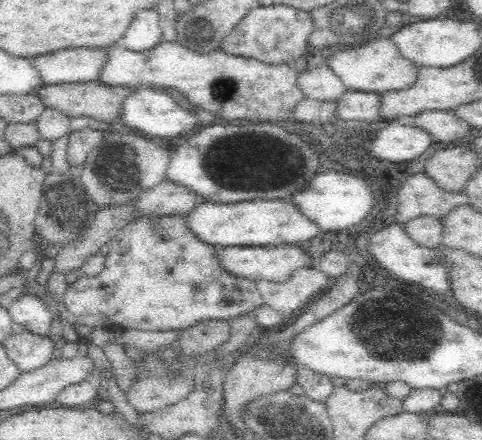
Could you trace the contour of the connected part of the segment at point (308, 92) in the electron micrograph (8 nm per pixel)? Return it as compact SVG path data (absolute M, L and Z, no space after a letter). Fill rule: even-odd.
M314 62L307 69L297 72L296 84L306 98L322 102L334 101L347 90L322 62Z

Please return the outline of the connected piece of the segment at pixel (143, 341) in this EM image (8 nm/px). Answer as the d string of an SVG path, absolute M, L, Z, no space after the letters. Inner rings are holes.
M115 328L114 333L118 344L131 344L146 353L164 344L177 343L180 335L178 330L147 331L133 328Z

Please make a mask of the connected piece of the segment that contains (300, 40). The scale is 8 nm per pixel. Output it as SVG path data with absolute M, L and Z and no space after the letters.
M286 5L258 6L250 9L236 28L224 38L220 50L229 55L253 58L265 65L279 65L312 52L308 37L314 29L315 19L311 12Z

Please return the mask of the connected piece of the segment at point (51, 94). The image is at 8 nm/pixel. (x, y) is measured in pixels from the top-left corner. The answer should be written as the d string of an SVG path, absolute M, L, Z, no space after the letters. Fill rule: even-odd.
M98 80L87 83L62 83L55 85L41 85L34 90L34 95L40 97L40 101L47 108L56 108L69 118L88 116L100 120L106 124L117 123L121 116L121 103L128 94L132 94L135 88L126 86L106 86Z

